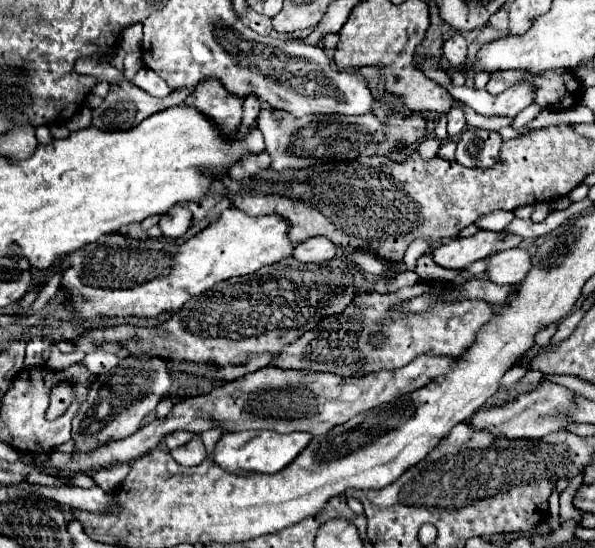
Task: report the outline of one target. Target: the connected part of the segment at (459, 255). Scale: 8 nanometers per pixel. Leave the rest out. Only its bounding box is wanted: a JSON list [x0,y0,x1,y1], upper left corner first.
[430,231,522,269]

